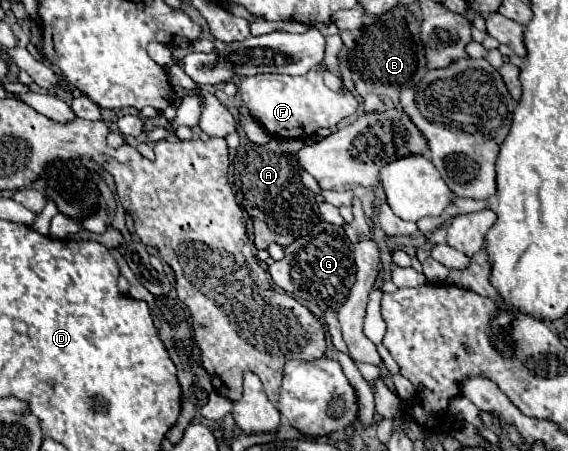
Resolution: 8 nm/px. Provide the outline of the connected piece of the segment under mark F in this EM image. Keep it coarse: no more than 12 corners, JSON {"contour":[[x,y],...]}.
{"contour":[[320,71],[242,77],[242,103],[276,137],[310,137],[358,109]]}

